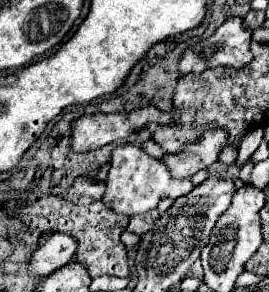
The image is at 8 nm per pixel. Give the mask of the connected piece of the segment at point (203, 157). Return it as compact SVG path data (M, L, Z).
M212 128L212 130L206 130L194 142L188 142L178 154L166 154L152 140L146 140L142 148L148 154L164 160L164 164L172 170L172 176L182 178L182 176L194 176L198 170L214 164L220 158L220 152L226 146L226 142L228 142L228 130Z

